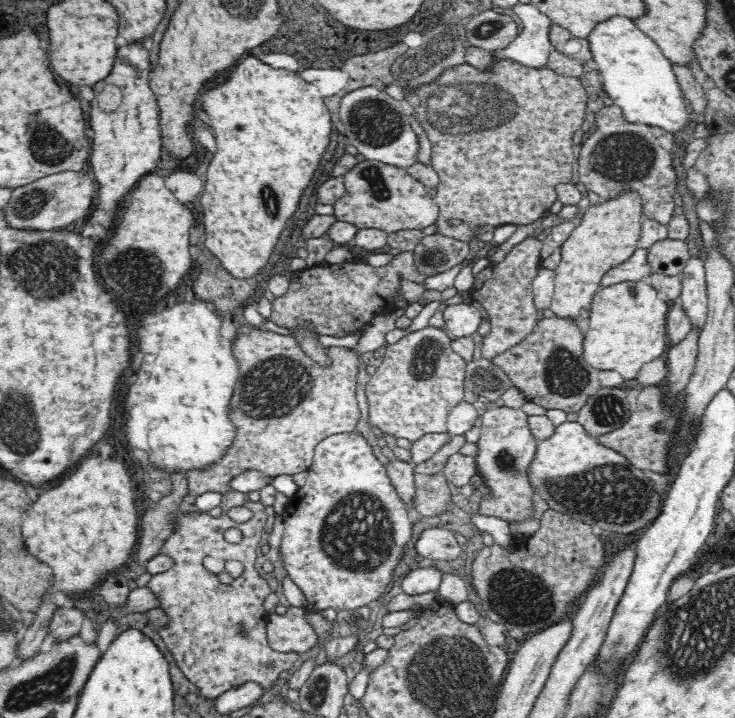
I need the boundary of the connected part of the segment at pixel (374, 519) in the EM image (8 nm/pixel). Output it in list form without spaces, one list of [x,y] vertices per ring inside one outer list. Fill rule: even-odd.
[[[355,432],[347,434],[338,434],[327,436],[322,440],[313,453],[313,463],[308,470],[308,481],[305,487],[299,489],[294,496],[288,499],[286,510],[283,514],[284,530],[281,537],[280,547],[278,553],[280,555],[280,562],[286,572],[288,578],[294,582],[296,588],[305,596],[308,608],[312,610],[334,610],[334,612],[342,612],[342,610],[356,610],[362,608],[380,597],[382,592],[386,590],[392,570],[396,563],[402,558],[404,553],[404,543],[408,542],[410,534],[412,534],[413,522],[410,522],[408,510],[405,508],[405,502],[397,494],[395,487],[392,485],[388,477],[385,465],[372,455],[371,448],[373,444],[369,444],[364,436],[355,434]]]

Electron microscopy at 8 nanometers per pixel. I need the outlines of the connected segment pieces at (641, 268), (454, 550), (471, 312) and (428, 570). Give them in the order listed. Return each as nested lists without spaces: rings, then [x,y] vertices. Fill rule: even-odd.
[[[637,247],[628,260],[609,268],[600,279],[600,288],[627,280],[640,280],[642,276],[652,274],[647,263],[648,249]]]
[[[442,526],[425,527],[414,542],[418,556],[430,561],[456,561],[462,552],[454,533]]]
[[[465,303],[448,305],[443,311],[443,331],[450,338],[470,336],[476,332],[482,314],[478,308]]]
[[[432,565],[409,569],[401,577],[401,589],[408,596],[439,592],[444,574],[444,571]]]

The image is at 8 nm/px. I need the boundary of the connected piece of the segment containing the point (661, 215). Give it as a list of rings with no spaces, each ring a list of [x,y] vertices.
[[[615,105],[602,108],[595,117],[595,128],[585,137],[578,156],[580,187],[604,196],[604,199],[613,197],[618,191],[634,189],[641,196],[643,214],[667,225],[676,207],[672,201],[676,188],[676,173],[672,169],[672,154],[676,148],[674,134],[660,127],[628,122],[621,108]]]

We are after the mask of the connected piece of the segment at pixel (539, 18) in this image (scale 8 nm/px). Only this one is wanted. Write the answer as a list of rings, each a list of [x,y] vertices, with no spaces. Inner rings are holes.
[[[518,4],[512,9],[522,21],[522,32],[504,50],[498,50],[493,55],[514,59],[532,68],[546,65],[554,50],[549,39],[552,22],[532,4]]]

